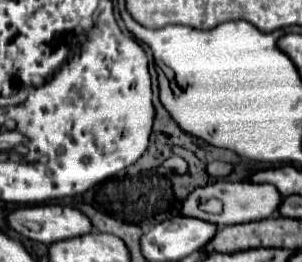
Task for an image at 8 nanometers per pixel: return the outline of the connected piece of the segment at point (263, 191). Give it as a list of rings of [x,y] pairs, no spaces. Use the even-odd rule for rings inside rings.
[[[217,181],[217,183],[207,185],[207,187],[197,187],[183,201],[181,213],[187,215],[187,217],[199,217],[199,219],[205,219],[205,221],[211,221],[211,223],[217,223],[217,225],[237,225],[237,223],[275,217],[275,215],[279,215],[277,205],[281,205],[281,193],[277,193],[277,189],[273,185],[259,185],[259,183],[251,183],[251,181],[241,181],[241,183]],[[211,197],[215,197],[215,199],[219,199],[223,203],[221,213],[207,213],[207,211],[201,209],[201,203],[205,203]]]

